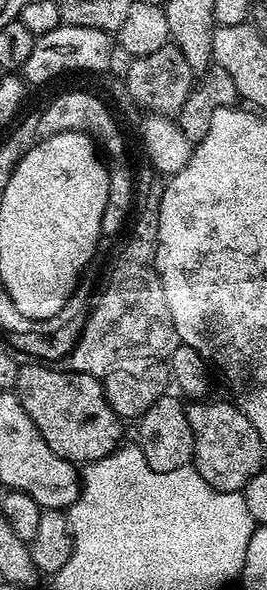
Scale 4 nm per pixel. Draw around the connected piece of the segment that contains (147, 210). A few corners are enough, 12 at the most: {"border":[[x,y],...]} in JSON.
{"border":[[164,179],[142,208],[68,356],[104,377],[180,344],[154,267]]}

